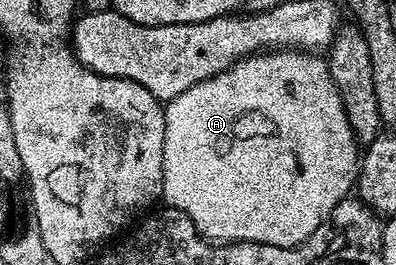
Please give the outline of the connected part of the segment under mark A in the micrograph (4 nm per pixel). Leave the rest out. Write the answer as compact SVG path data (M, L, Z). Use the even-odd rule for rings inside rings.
M272 49L267 53L248 55L245 59L238 60L230 69L204 81L198 81L198 85L186 89L186 93L167 100L164 107L164 124L166 125L164 171L172 171L172 179L176 179L176 195L180 195L180 175L188 175L188 167L192 167L192 179L196 179L196 175L204 171L204 183L208 183L208 167L212 167L212 171L220 171L220 175L224 175L224 171L244 171L244 175L248 175L248 195L252 195L252 183L256 183L256 209L264 209L266 233L268 233L266 241L270 241L270 245L297 247L299 243L306 241L306 237L310 237L314 229L322 225L330 209L334 209L338 201L349 198L356 182L358 174L356 135L352 132L352 126L346 117L342 97L330 77L327 62L316 53L305 53L299 49Z

